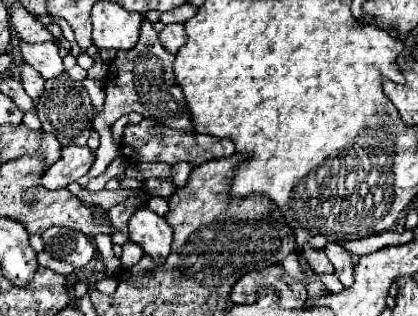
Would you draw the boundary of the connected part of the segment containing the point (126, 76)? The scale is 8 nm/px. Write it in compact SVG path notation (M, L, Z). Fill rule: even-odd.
M143 19L139 43L129 51L119 51L117 57L113 59L113 63L109 65L109 71L105 77L105 91L107 91L105 107L103 107L103 113L97 115L93 121L93 127L101 135L99 147L103 147L103 149L111 147L109 145L111 143L109 125L113 125L119 117L129 115L133 111L143 117L157 119L159 123L165 123L171 129L179 129L179 131L187 131L187 133L193 131L193 121L189 117L189 107L187 107L183 89L177 83L175 73L173 73L173 61L175 61L175 55L171 55L163 47L153 25L147 19Z

